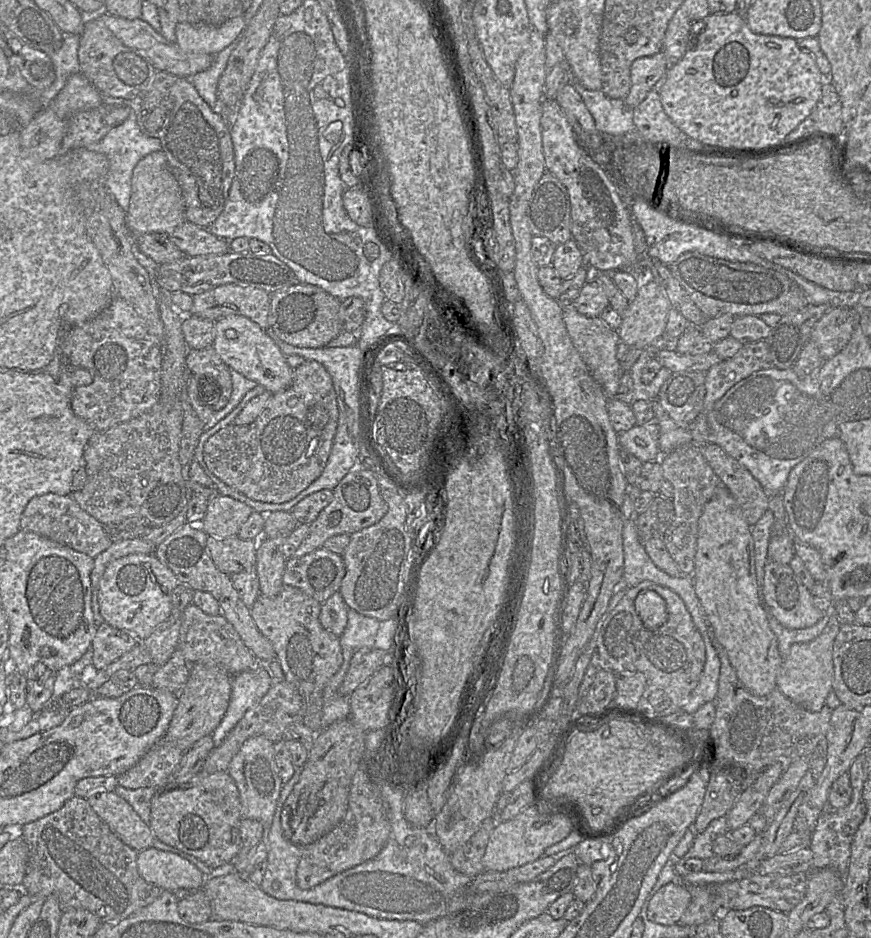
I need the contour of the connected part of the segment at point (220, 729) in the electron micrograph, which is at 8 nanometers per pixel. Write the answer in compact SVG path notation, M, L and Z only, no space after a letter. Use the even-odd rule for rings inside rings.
M261 663L257 669L232 675L231 697L227 711L211 734L214 747L223 742L248 710L259 704L271 686L270 674Z

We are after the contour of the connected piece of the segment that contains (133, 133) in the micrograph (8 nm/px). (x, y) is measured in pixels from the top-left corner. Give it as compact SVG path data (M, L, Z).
M134 116L126 119L121 125L111 128L95 147L95 150L103 153L109 161L109 170L104 178L104 184L126 214L130 206L134 168L141 159L153 152L161 151L161 149L161 141L144 135Z

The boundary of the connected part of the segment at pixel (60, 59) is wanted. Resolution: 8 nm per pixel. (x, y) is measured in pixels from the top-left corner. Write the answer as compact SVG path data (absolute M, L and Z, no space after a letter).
M67 34L63 39L61 48L49 56L54 66L55 80L39 94L39 104L41 105L51 102L65 86L67 79L80 72L78 62L80 35Z

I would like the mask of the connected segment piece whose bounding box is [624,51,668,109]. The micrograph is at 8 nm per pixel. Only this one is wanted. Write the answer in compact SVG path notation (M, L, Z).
M662 51L653 56L636 59L630 69L631 88L624 98L626 105L634 109L643 102L667 71L668 65Z

